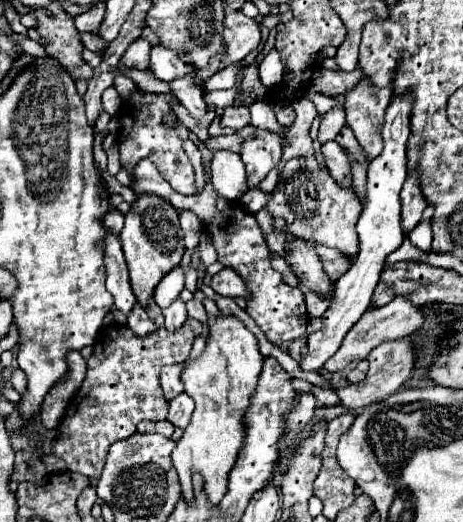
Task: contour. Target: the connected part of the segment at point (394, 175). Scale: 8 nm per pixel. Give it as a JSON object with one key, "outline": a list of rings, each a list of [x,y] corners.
{"outline":[[[403,94],[403,98],[391,98],[385,110],[385,120],[383,120],[383,130],[381,130],[383,150],[377,158],[371,160],[367,168],[367,186],[365,186],[367,200],[363,204],[363,212],[357,222],[359,254],[351,270],[347,270],[347,274],[343,274],[343,278],[335,282],[335,300],[323,314],[323,328],[309,336],[309,352],[301,362],[303,370],[319,370],[337,352],[347,330],[369,308],[375,286],[381,276],[381,270],[385,266],[387,254],[397,250],[403,242],[399,192],[407,176],[407,154],[405,152],[407,152],[407,138],[411,134],[409,118],[411,118],[411,94]]]}

